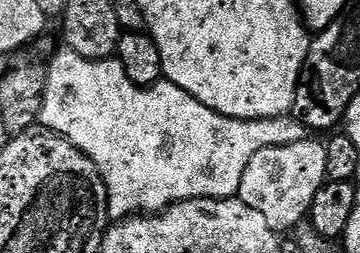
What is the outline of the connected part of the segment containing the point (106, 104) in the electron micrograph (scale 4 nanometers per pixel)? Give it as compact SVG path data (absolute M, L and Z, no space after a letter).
M71 51L63 52L57 52L51 58L53 61L46 65L38 121L45 130L64 138L91 161L99 180L100 177L104 180L104 189L108 192L108 213L112 219L151 215L190 199L213 197L222 201L235 198L240 192L246 163L250 163L258 151L309 140L310 130L291 115L257 121L230 119L210 111L167 79L158 80L153 85L135 85L119 60L91 61Z

